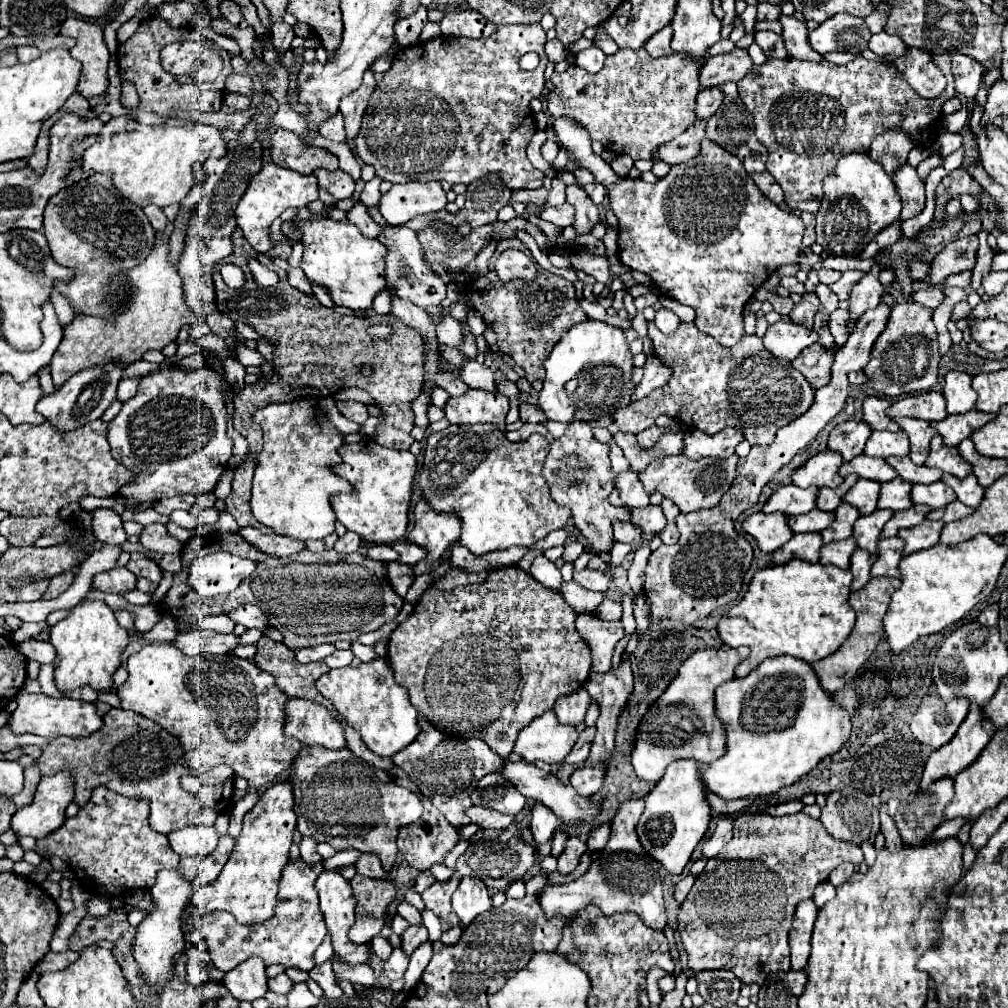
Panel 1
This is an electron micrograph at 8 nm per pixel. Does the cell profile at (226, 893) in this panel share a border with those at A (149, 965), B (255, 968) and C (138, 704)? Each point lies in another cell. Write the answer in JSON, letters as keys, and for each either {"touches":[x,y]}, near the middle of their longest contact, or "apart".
{"A":{"touches":[191,891]},"B":"apart","C":{"touches":[270,783]}}

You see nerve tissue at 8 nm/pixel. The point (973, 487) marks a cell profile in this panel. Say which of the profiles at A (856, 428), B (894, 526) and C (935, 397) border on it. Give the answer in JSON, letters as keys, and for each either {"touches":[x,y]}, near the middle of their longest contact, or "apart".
{"A":"apart","B":"apart","C":"apart"}

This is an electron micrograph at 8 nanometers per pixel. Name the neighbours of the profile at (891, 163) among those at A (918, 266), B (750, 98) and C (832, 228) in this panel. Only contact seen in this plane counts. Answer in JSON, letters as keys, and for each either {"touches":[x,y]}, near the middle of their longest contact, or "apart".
{"A":"apart","B":{"touches":[893,129]},"C":{"touches":[879,164]}}

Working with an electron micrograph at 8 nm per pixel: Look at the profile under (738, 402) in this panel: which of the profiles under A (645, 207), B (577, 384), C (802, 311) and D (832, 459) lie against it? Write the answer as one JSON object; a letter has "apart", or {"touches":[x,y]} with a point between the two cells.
{"A":{"touches":[715,339]},"B":{"touches":[620,408]},"C":"apart","D":"apart"}

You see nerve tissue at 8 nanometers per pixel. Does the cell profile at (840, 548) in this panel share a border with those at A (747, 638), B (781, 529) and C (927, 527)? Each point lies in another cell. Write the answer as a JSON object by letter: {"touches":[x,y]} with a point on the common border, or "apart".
{"A":{"touches":[834,565]},"B":"apart","C":"apart"}

